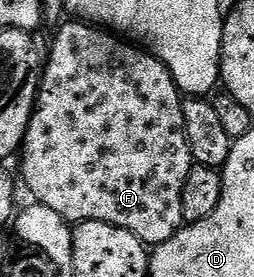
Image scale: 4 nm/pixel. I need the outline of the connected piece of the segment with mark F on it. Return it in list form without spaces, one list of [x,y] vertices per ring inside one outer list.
[[[85,22],[63,23],[54,36],[54,45],[50,48],[50,56],[45,57],[44,67],[40,73],[38,98],[34,102],[34,112],[30,115],[28,130],[22,140],[20,157],[22,156],[22,180],[37,203],[48,206],[48,210],[56,210],[71,225],[83,224],[85,220],[108,222],[112,226],[120,226],[136,238],[140,238],[147,246],[157,246],[168,242],[184,227],[180,198],[184,194],[184,178],[188,178],[195,162],[190,153],[188,138],[184,130],[184,110],[182,109],[183,93],[178,91],[172,74],[162,63],[145,48],[98,26]]]

